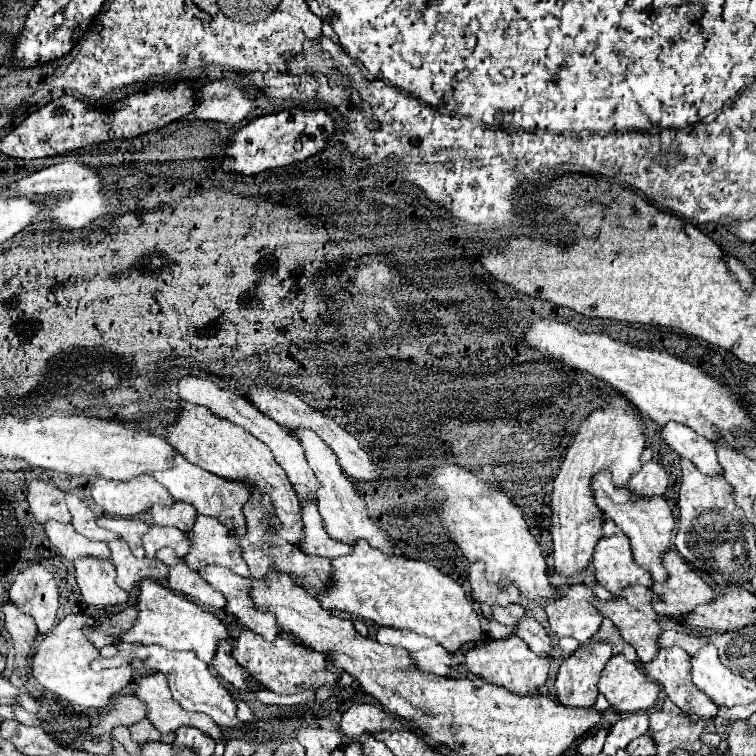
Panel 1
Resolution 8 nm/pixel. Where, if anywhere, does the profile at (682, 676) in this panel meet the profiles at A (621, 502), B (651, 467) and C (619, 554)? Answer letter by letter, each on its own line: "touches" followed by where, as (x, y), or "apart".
A: apart
B: apart
C: apart

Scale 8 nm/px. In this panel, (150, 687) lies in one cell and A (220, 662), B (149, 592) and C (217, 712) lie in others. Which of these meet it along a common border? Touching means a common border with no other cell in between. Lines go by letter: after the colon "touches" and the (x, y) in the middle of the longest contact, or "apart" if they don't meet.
A: apart
B: apart
C: touches (185, 707)

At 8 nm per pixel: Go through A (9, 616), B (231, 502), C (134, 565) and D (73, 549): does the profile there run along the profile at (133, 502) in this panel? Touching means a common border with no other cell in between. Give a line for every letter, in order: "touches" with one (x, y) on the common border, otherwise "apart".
A: apart
B: touches (163, 486)
C: apart
D: apart

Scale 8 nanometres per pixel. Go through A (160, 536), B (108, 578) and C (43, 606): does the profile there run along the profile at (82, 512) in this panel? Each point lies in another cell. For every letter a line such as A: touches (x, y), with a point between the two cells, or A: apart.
A: apart
B: apart
C: apart

